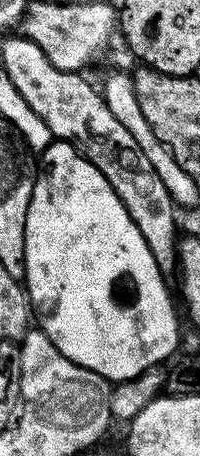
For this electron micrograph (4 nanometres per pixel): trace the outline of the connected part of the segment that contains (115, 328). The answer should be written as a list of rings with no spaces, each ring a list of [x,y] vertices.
[[[54,140],[46,146],[40,157],[40,169],[33,183],[33,194],[25,224],[25,276],[23,278],[23,288],[28,296],[32,312],[36,320],[37,317],[41,320],[38,321],[40,329],[52,339],[59,352],[67,355],[67,359],[79,363],[79,367],[87,367],[103,375],[111,383],[130,381],[141,373],[146,373],[148,369],[168,362],[177,349],[177,313],[173,310],[173,301],[169,298],[168,291],[165,290],[166,274],[162,273],[161,268],[155,263],[143,235],[139,235],[139,227],[135,227],[131,215],[127,215],[111,183],[107,183],[107,179],[101,172],[74,145],[68,145],[66,141]]]

